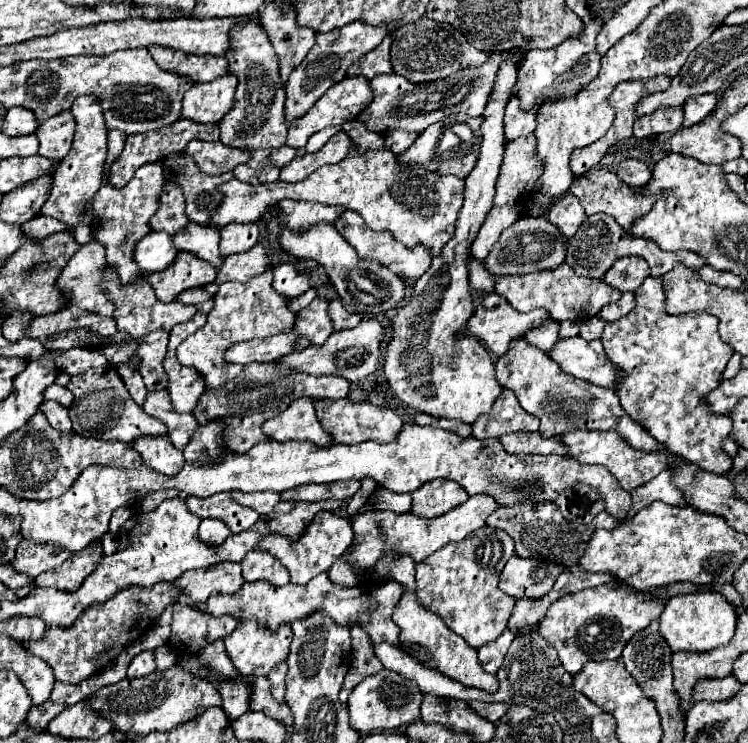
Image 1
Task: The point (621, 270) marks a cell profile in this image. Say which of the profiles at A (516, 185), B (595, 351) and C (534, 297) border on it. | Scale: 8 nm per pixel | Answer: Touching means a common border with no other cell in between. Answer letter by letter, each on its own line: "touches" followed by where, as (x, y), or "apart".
A: apart
B: apart
C: touches (611, 285)

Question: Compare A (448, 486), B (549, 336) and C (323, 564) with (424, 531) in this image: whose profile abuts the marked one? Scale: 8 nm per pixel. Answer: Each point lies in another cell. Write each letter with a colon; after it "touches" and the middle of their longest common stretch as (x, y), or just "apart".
A: touches (438, 515)
B: apart
C: touches (348, 548)

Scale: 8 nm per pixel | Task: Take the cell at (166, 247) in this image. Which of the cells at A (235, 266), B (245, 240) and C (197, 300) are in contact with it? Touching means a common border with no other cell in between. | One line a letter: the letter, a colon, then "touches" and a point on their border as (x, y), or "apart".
A: apart
B: apart
C: apart

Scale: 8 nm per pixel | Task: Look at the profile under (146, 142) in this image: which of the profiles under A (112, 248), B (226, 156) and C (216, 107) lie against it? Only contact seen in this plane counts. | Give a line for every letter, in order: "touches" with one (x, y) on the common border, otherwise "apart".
A: touches (132, 176)
B: touches (200, 140)
C: touches (199, 122)

